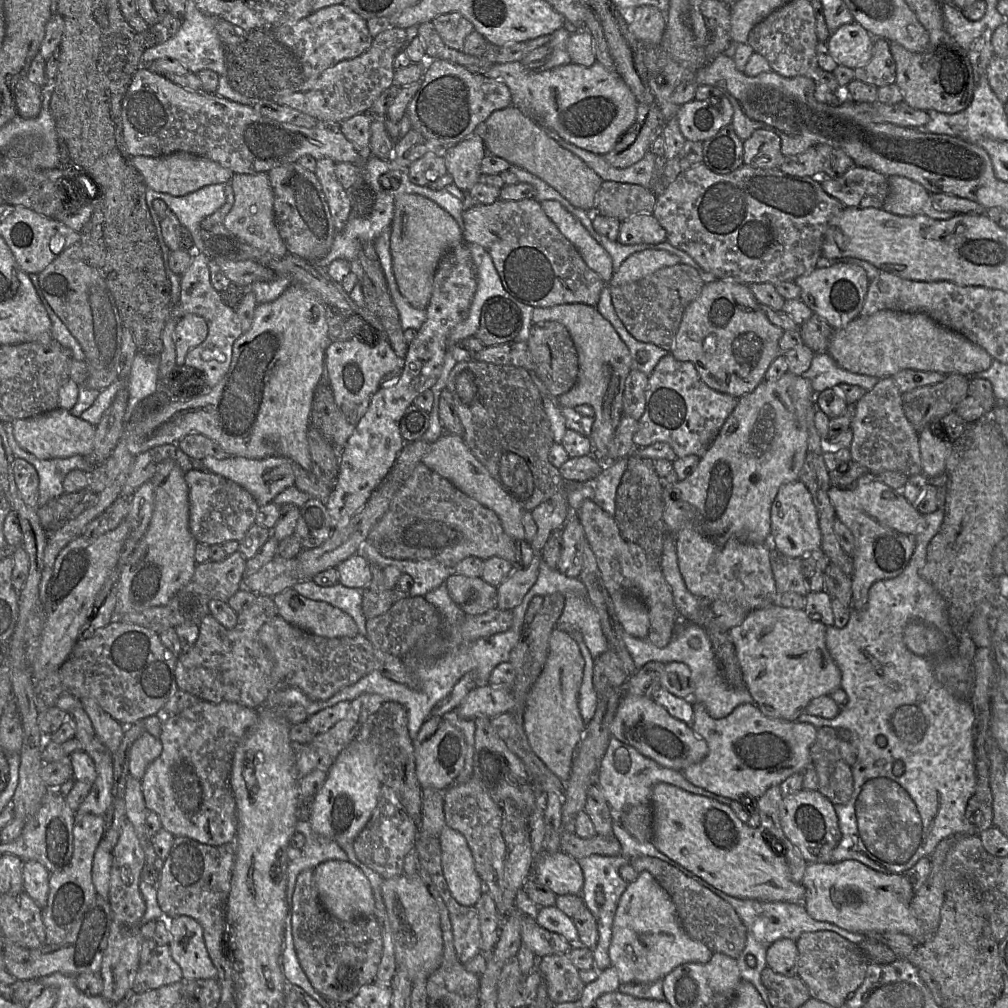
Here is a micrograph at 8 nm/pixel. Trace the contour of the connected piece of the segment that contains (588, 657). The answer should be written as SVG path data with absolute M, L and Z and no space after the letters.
M574 632L569 634L578 644L581 654L585 660L584 673L579 691L579 709L586 724L595 715L597 708L597 694L593 686L594 658L586 646L582 634Z

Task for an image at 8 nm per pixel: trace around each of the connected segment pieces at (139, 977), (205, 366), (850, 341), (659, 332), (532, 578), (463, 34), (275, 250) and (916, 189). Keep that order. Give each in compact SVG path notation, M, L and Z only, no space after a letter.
M156 945L148 963L140 965L132 985L133 993L184 981L180 966L171 956L168 945Z
M193 252L190 266L181 275L180 300L177 304L178 319L186 314L201 316L206 321L208 332L205 340L188 352L184 365L200 370L205 376L206 385L212 389L228 372L233 344L243 331L236 310L222 301L220 293L211 283L209 257L206 253Z
M881 310L869 316L858 316L844 328L834 329L827 354L849 372L875 376L879 379L892 377L904 369L935 371L946 375L956 373L970 377L987 370L993 360L985 349L963 335L939 325L926 314L892 310Z
M679 263L635 282L610 287L610 291L615 312L628 332L640 342L653 343L670 352L685 309L700 295L704 285L695 268Z
M539 553L533 557L527 568L514 568L513 572L497 588L497 607L512 610L536 583L541 558Z
M450 12L432 20L446 47L462 51L465 38L474 31L473 24L459 12Z
M268 173L233 174L230 182L234 193L234 203L225 216L223 225L242 241L275 256L289 254L281 238L274 213L274 194Z
M901 176L888 177L889 194L882 207L885 211L899 216L926 215L932 219L948 220L952 212L938 210L931 194L919 183Z

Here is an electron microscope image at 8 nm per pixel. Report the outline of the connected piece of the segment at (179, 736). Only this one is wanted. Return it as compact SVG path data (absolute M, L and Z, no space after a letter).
M201 700L174 716L162 716L161 755L146 769L141 785L147 808L155 812L164 829L175 837L188 837L202 844L233 844L237 833L236 800L231 788L235 751L259 721L259 710L236 702L214 704Z

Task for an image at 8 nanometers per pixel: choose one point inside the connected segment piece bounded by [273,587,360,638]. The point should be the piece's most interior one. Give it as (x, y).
(320, 618)

